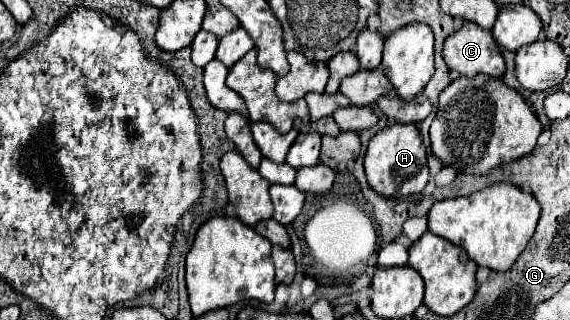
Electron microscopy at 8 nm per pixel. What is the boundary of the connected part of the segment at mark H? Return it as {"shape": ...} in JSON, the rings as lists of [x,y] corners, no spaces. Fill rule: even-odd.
{"shape":[[[392,124],[382,132],[378,132],[368,144],[364,168],[370,188],[380,196],[400,198],[400,196],[422,192],[430,174],[426,164],[426,148],[422,144],[422,136],[418,128],[412,124]]]}

